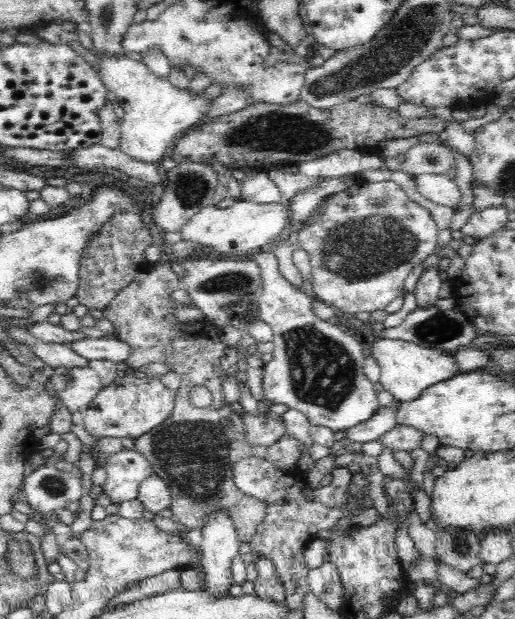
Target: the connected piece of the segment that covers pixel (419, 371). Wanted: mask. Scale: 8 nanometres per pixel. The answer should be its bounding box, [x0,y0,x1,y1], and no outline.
[365,338,458,401]

